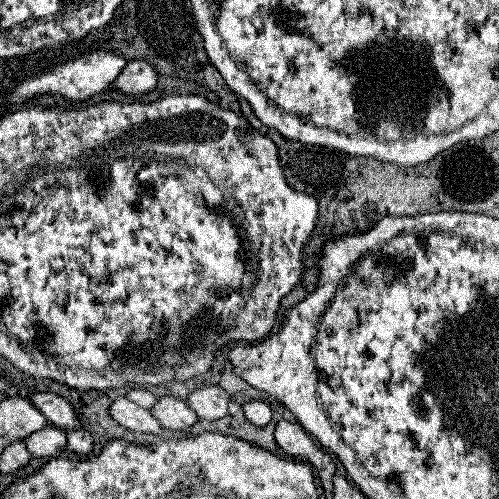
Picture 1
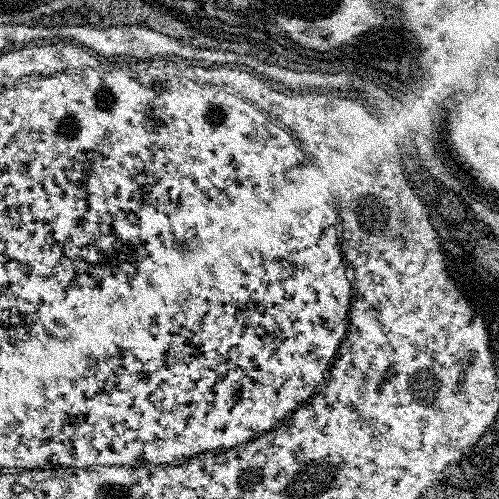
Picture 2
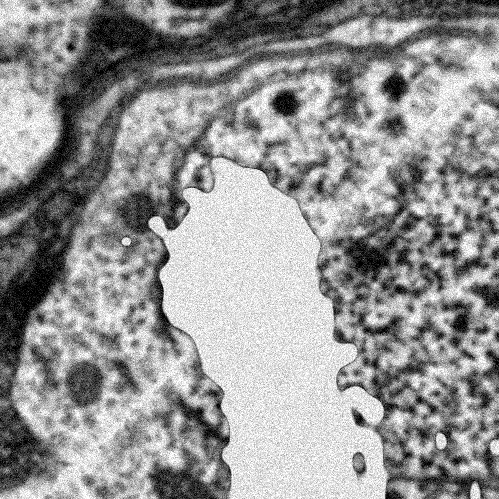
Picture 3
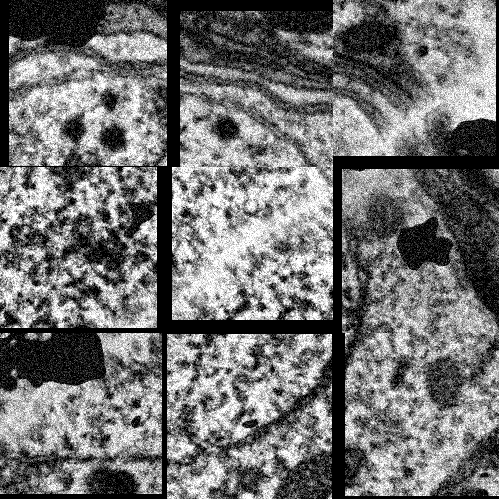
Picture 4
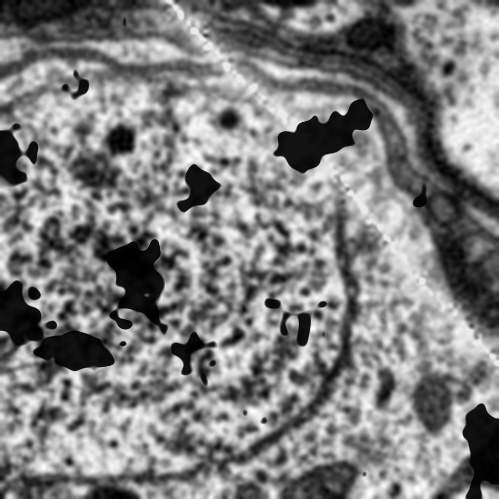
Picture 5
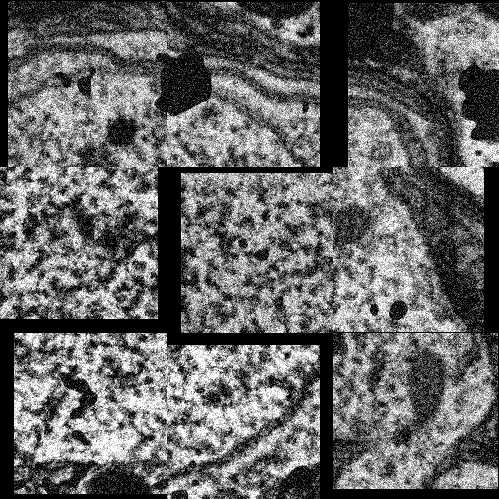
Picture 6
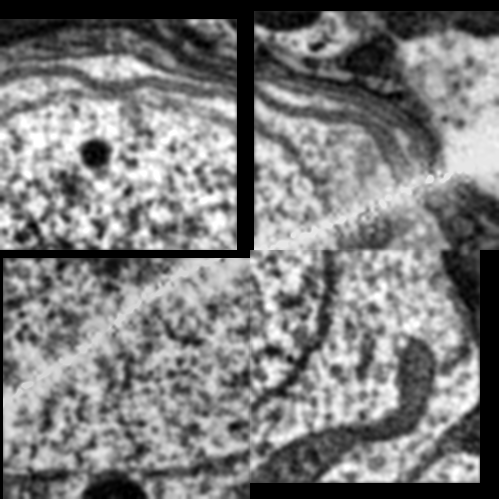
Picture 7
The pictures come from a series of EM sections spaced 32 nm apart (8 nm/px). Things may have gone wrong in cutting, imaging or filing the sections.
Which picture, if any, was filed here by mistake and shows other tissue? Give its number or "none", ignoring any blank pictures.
1

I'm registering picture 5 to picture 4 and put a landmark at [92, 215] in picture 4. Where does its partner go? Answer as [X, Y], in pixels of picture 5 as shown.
[117, 223]

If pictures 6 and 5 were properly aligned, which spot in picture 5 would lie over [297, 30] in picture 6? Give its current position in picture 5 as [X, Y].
[303, 19]

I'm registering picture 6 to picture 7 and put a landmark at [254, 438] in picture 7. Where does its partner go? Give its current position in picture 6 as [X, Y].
[254, 470]

